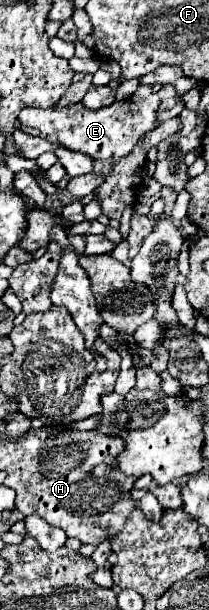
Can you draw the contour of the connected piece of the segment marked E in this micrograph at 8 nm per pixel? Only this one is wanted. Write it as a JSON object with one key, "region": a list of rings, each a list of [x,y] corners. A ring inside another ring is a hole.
{"region":[[[152,93],[148,99],[132,103],[132,101],[116,101],[110,107],[90,111],[82,103],[64,107],[64,109],[36,109],[36,107],[26,107],[20,113],[20,123],[24,127],[34,127],[40,131],[40,135],[56,135],[56,139],[70,151],[86,153],[92,155],[94,159],[116,163],[118,159],[126,157],[138,143],[138,139],[156,129],[156,111],[160,107],[160,97]]]}

